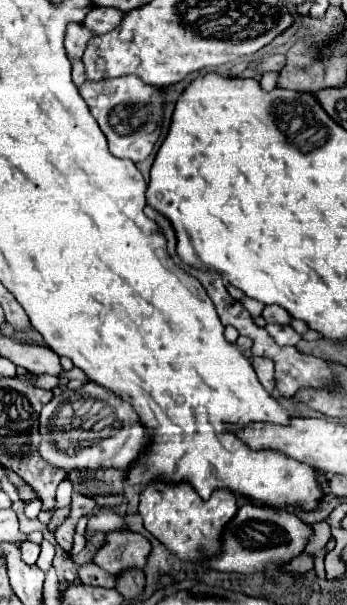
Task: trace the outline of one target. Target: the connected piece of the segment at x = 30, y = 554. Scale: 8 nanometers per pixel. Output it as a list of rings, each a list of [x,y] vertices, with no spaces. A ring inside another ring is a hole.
[[[22,542],[20,544],[20,552],[22,552],[22,560],[26,564],[36,564],[38,554],[40,554],[40,546],[32,544],[32,542]]]

